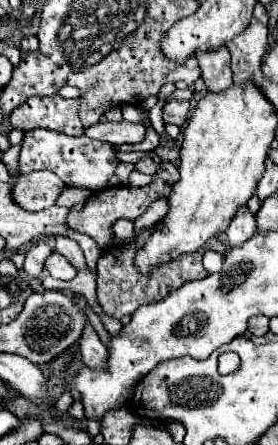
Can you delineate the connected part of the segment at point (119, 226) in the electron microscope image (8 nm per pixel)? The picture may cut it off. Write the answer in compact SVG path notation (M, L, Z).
M118 220L112 226L112 234L114 234L114 240L118 240L118 242L130 242L134 236L134 222L132 220Z

